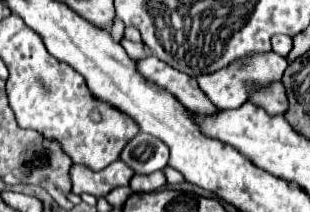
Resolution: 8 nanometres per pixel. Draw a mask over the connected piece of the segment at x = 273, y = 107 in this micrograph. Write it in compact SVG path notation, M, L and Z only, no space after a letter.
M275 82L267 90L259 90L249 98L253 104L263 106L269 114L283 114L287 110L287 96L281 82Z

